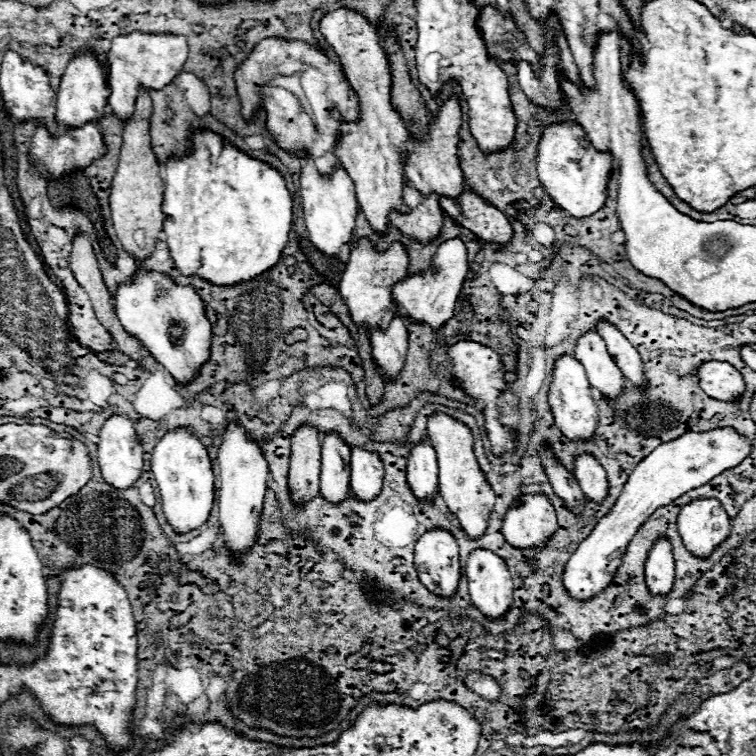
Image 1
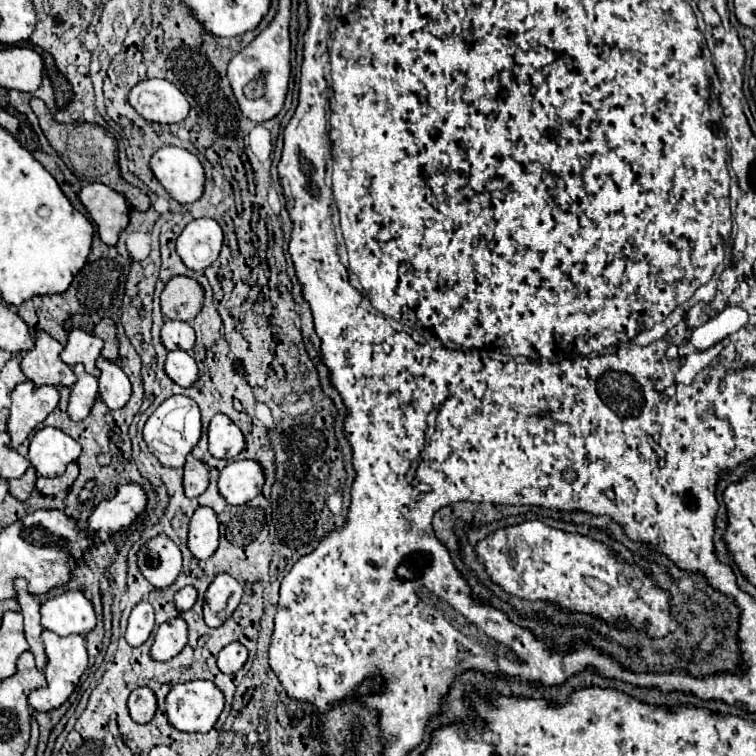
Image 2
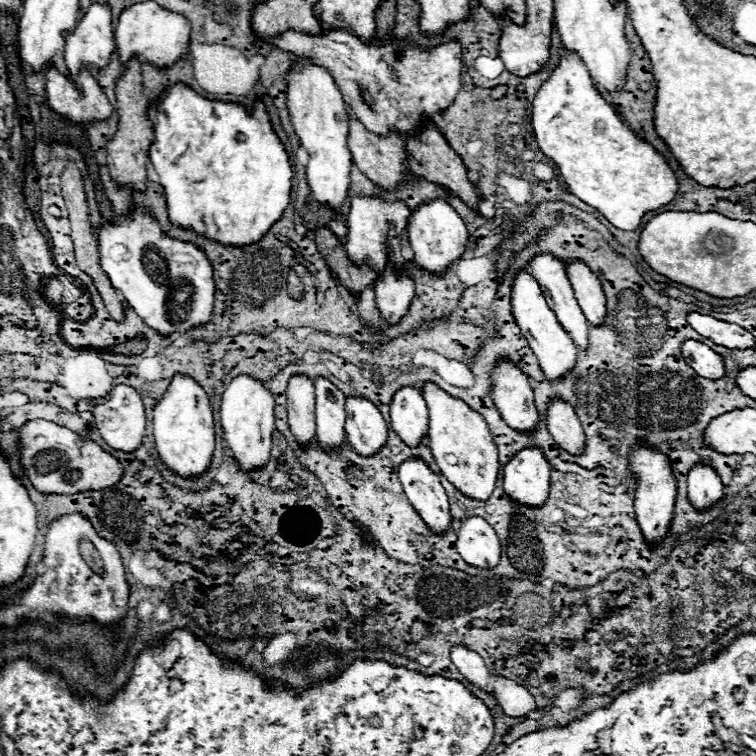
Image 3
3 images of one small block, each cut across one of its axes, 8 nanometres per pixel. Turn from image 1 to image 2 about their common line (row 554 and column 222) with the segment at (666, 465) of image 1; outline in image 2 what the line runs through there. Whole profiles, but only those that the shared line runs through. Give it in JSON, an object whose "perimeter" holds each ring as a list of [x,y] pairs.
{"perimeter":[[[226,572],[216,574],[204,594],[204,622],[212,628],[222,626],[242,598],[242,586]]]}

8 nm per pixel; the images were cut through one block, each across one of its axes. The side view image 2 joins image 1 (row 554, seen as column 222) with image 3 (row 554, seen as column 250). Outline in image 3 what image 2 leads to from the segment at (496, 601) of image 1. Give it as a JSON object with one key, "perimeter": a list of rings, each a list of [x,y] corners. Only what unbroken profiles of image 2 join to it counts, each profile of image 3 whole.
{"perimeter":[[[468,516],[456,532],[456,550],[472,566],[494,568],[500,560],[500,540],[482,516]]]}

